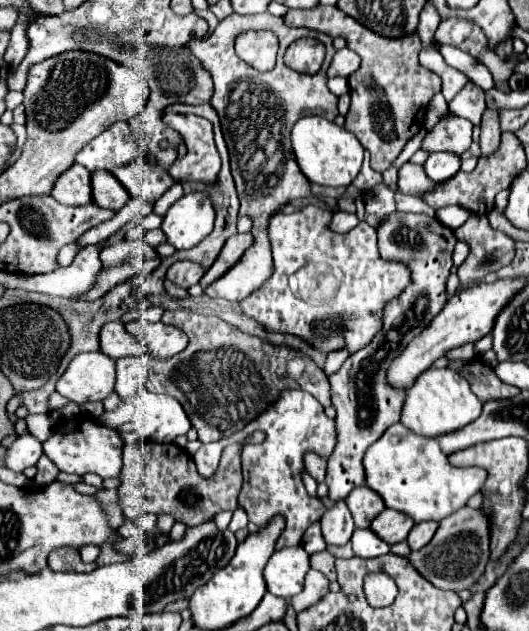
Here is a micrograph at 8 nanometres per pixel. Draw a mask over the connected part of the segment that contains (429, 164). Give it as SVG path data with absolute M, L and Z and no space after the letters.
M436 152L430 154L428 160L424 162L424 172L434 184L442 184L450 180L460 170L460 158L450 156L450 152Z

